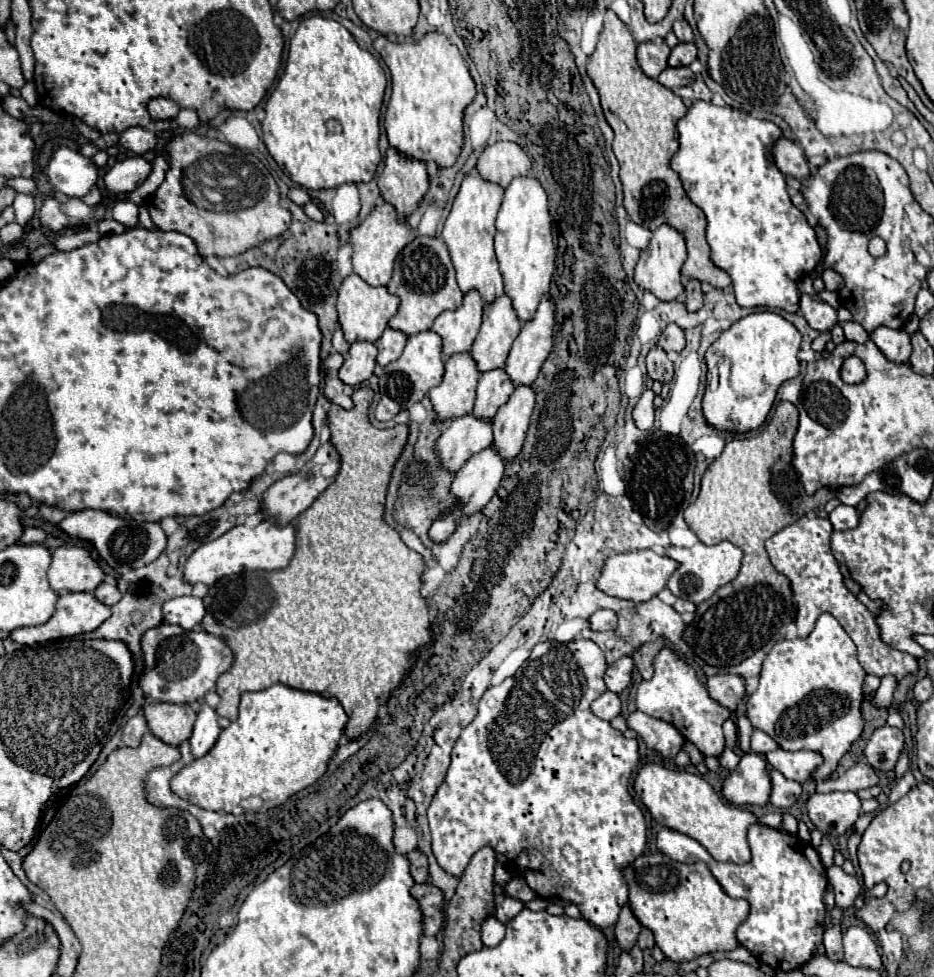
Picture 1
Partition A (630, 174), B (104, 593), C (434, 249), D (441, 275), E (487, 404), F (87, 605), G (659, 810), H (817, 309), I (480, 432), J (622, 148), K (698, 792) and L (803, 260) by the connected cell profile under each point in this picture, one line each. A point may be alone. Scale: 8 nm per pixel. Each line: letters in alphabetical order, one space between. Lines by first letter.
A J
B
C D
E
F
G K
H
I
L

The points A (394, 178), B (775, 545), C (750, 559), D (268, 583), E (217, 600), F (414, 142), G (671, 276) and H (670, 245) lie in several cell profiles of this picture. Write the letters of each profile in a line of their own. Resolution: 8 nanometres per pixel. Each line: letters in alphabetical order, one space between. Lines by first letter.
A
B
C
D E
F
G H

